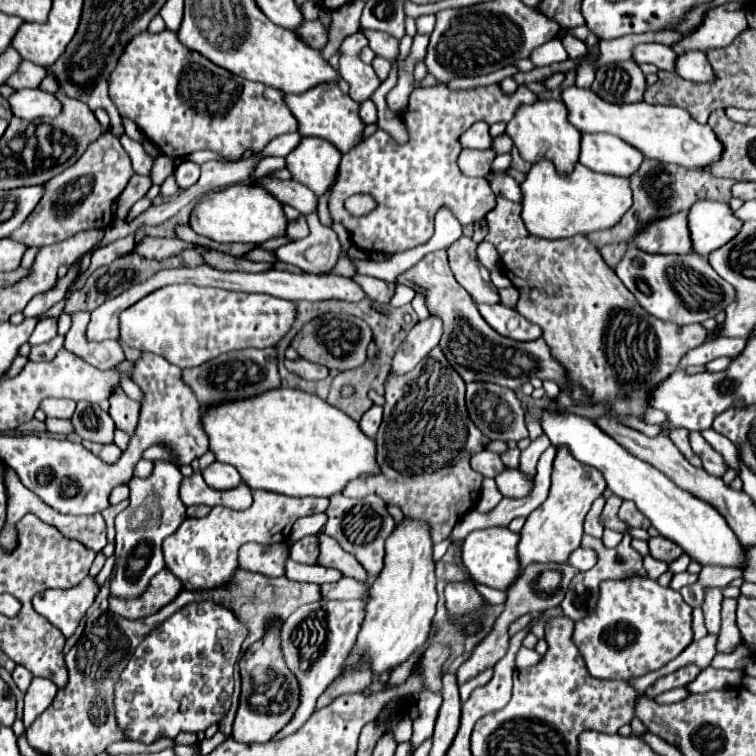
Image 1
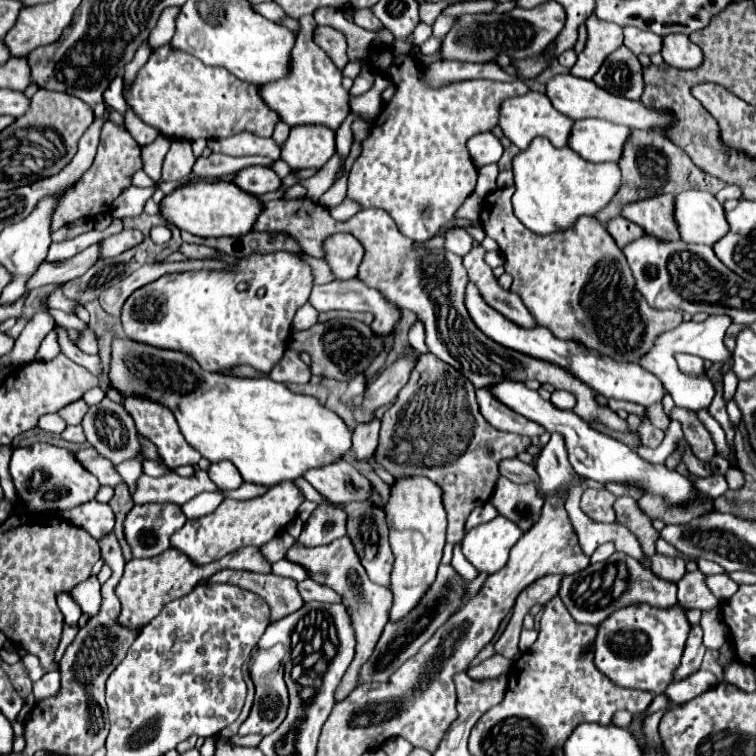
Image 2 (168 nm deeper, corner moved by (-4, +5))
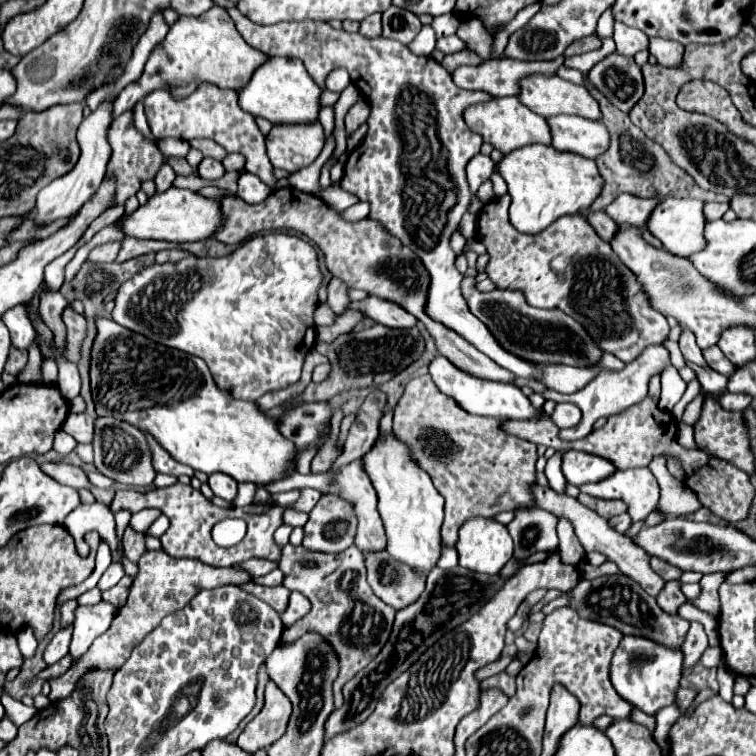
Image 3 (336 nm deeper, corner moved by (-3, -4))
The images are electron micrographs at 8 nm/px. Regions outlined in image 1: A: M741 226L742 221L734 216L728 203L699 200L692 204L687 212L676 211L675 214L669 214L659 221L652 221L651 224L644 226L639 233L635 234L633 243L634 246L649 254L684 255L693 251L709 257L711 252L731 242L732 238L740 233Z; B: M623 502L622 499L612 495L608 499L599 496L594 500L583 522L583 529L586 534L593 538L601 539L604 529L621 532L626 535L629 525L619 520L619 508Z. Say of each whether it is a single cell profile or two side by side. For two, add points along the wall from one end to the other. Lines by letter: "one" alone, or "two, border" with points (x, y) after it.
A: two, border (687, 212), (687, 229), (693, 250)
B: two, border (607, 499), (604, 502), (600, 515), (600, 522), (605, 528)

